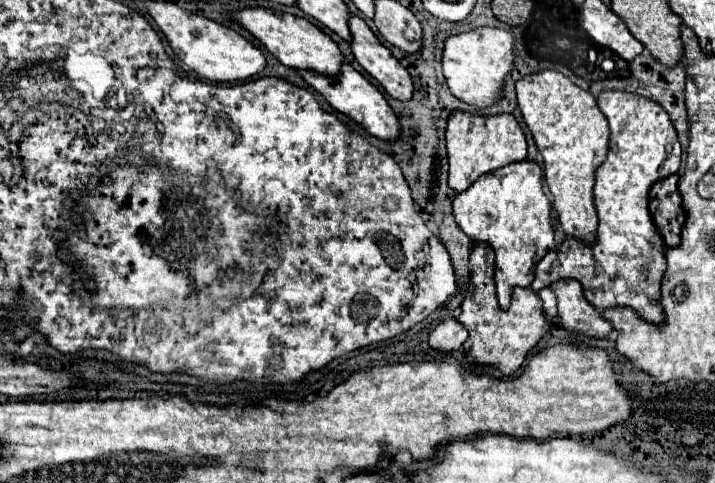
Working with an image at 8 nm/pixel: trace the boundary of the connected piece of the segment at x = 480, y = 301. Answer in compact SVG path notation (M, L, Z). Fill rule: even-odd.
M475 245L469 261L471 283L469 291L461 303L459 323L469 331L469 339L463 343L467 361L473 365L493 365L505 377L513 375L525 361L527 353L541 341L549 331L549 323L543 315L543 303L539 295L529 287L517 287L513 293L511 307L507 311L499 309L493 281L493 251L487 245Z

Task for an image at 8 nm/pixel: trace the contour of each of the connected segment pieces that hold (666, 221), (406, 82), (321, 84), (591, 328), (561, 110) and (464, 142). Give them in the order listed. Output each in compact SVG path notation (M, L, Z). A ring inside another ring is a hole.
M671 175L671 177L657 181L649 191L649 211L667 247L679 245L681 227L687 219L677 183L679 183L679 175Z
M355 15L349 19L349 29L353 33L351 49L359 65L379 81L379 85L395 99L407 101L413 97L413 81L407 69L391 55L391 51L377 39L377 35L367 27L367 23Z
M343 65L339 77L321 77L317 73L309 73L309 71L299 71L303 75L303 79L315 89L319 91L325 101L339 113L351 117L357 125L361 125L369 135L381 139L381 141L395 141L399 139L399 121L397 115L393 113L393 109L389 107L389 103L385 101L385 97L381 95L381 91L369 83L361 73L357 73L351 65Z
M561 279L551 285L559 299L561 325L571 333L583 333L587 337L605 339L611 333L611 323L587 303L581 285L575 279Z
M539 71L527 75L517 81L517 101L519 111L535 139L535 145L543 157L543 173L549 191L553 193L553 207L559 215L559 223L567 237L581 239L583 243L595 243L597 233L597 211L593 203L593 185L595 185L595 171L605 161L609 151L609 125L605 115L599 111L595 97L589 91L573 85L563 73L559 71Z
M453 113L447 123L447 155L449 155L449 187L455 193L469 189L481 175L497 171L503 165L525 161L527 143L525 135L513 115L491 115L491 117L473 117L469 113Z

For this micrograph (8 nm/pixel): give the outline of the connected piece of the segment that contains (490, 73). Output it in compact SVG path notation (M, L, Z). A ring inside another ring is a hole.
M479 27L469 33L453 35L445 41L443 51L443 75L451 93L477 107L489 107L501 95L507 73L515 67L515 51L513 51L513 37L505 29L495 27Z

